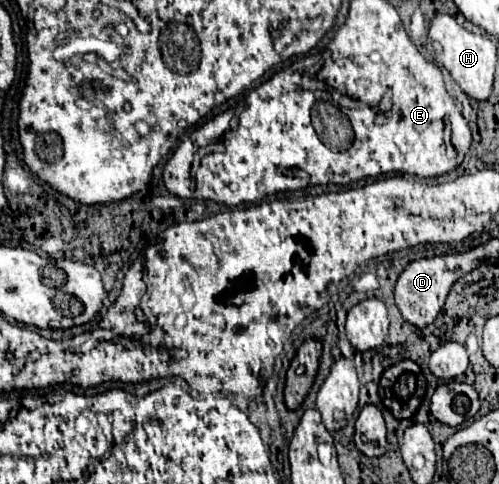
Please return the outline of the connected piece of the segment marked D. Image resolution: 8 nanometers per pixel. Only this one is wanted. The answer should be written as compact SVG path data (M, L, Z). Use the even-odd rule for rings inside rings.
M482 245L474 247L470 251L458 253L458 255L440 255L440 257L424 257L424 259L416 259L410 261L406 265L406 269L400 273L398 281L396 281L396 305L400 309L400 313L404 315L404 319L416 327L424 327L428 323L432 323L436 319L436 315L440 313L446 295L452 287L452 283L456 279L460 279L464 273L470 273L474 267L478 267L482 263Z

